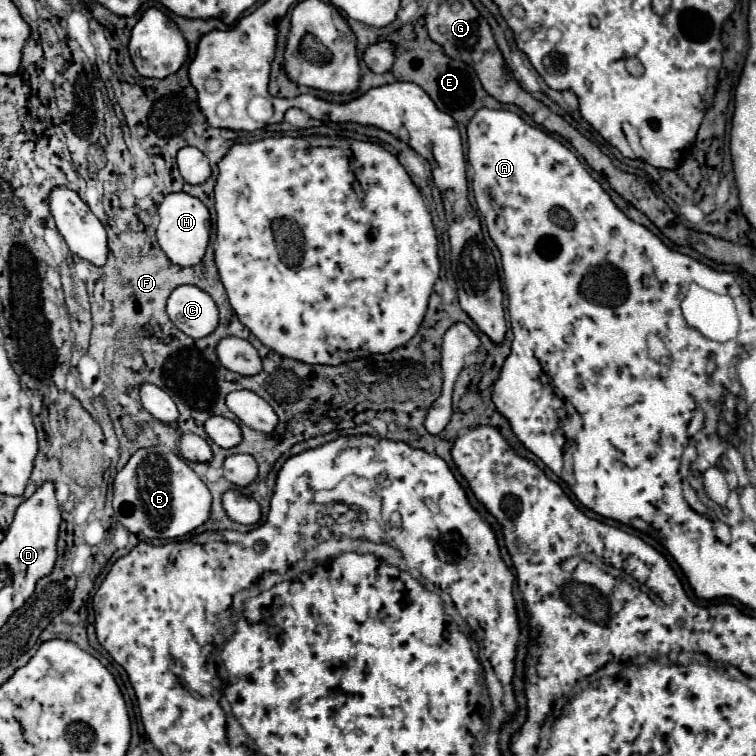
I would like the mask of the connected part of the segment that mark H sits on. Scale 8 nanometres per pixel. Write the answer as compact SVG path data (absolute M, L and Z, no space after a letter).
M172 192L164 196L164 200L158 206L158 228L156 228L156 238L164 254L180 266L194 266L202 260L208 238L210 238L210 214L208 208L194 196L186 192Z

